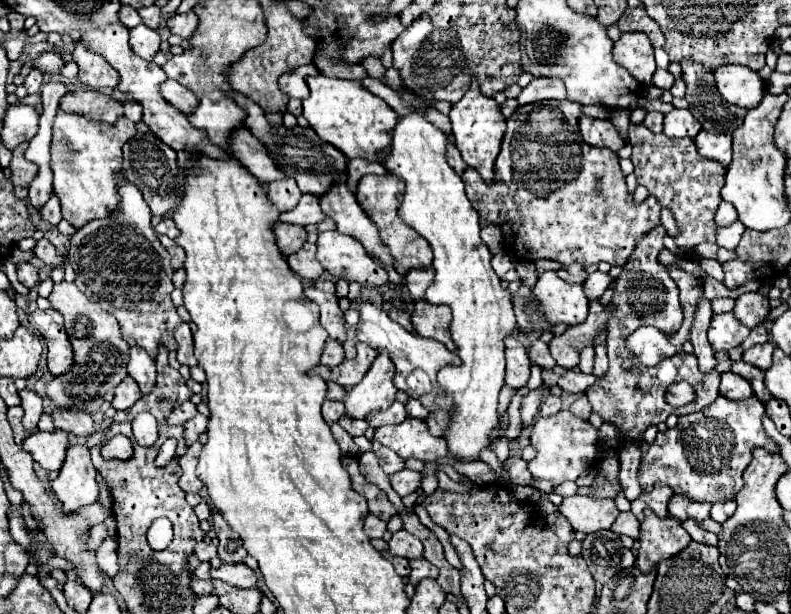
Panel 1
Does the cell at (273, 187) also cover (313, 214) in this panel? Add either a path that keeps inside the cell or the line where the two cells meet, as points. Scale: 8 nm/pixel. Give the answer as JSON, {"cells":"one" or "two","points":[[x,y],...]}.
{"cells":"two","points":[[281,213],[287,212],[288,210],[293,210],[298,205],[298,202],[300,201],[300,198],[303,196],[303,194]]}

